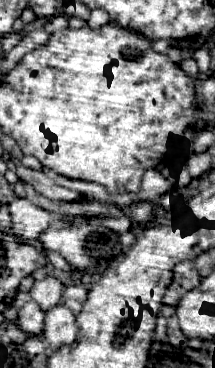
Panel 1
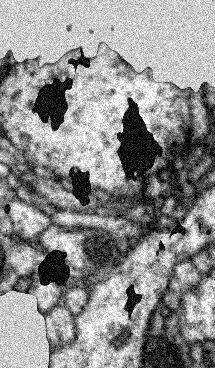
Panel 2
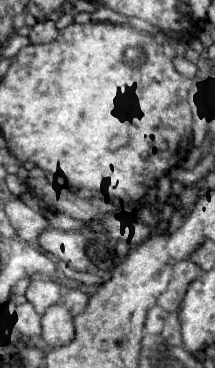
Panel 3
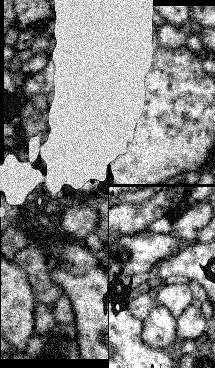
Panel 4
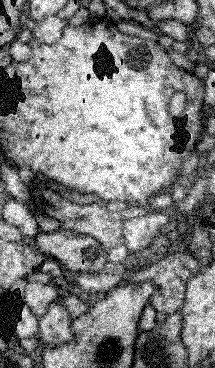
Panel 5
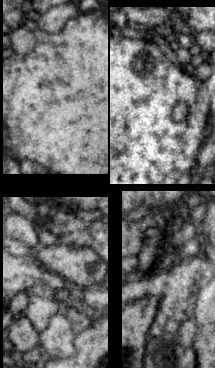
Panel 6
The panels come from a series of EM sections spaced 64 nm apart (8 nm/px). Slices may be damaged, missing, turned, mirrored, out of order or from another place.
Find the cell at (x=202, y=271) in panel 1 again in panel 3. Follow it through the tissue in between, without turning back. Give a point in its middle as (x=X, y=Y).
(x=207, y=256)

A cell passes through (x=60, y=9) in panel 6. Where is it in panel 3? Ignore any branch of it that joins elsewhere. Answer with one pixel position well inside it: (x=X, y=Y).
(x=44, y=33)

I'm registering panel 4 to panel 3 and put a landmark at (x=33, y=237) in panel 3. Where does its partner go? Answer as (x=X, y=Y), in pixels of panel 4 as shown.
(x=182, y=239)

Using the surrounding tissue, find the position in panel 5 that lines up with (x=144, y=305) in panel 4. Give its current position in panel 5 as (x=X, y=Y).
(x=71, y=303)

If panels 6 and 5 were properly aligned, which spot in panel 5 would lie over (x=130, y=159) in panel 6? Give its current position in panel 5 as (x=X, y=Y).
(x=128, y=153)

